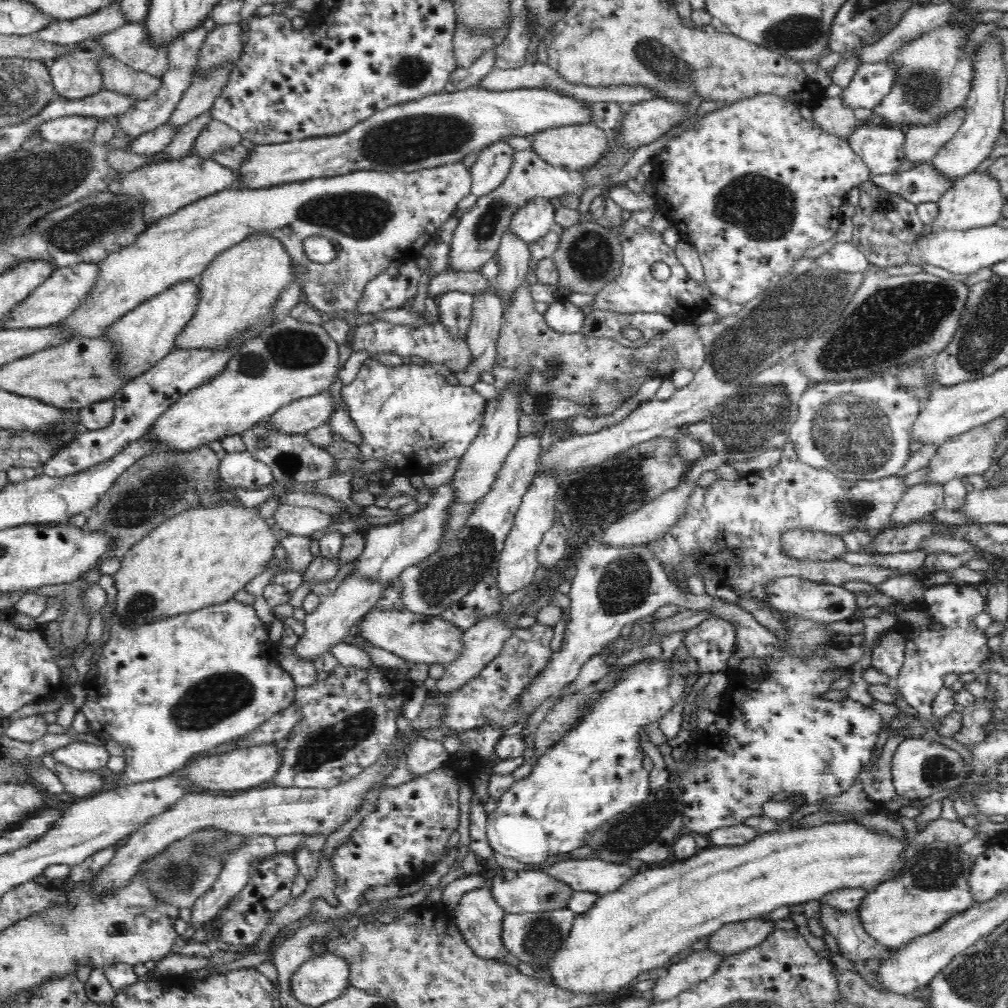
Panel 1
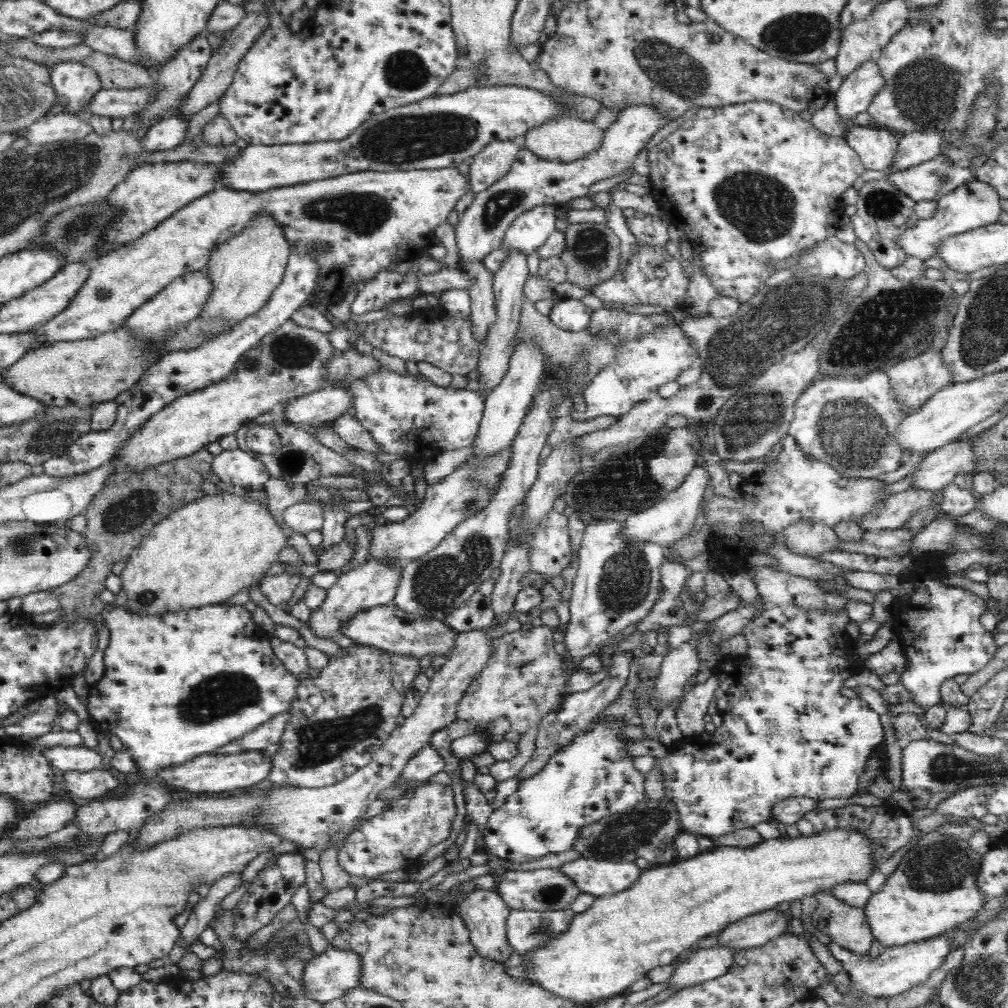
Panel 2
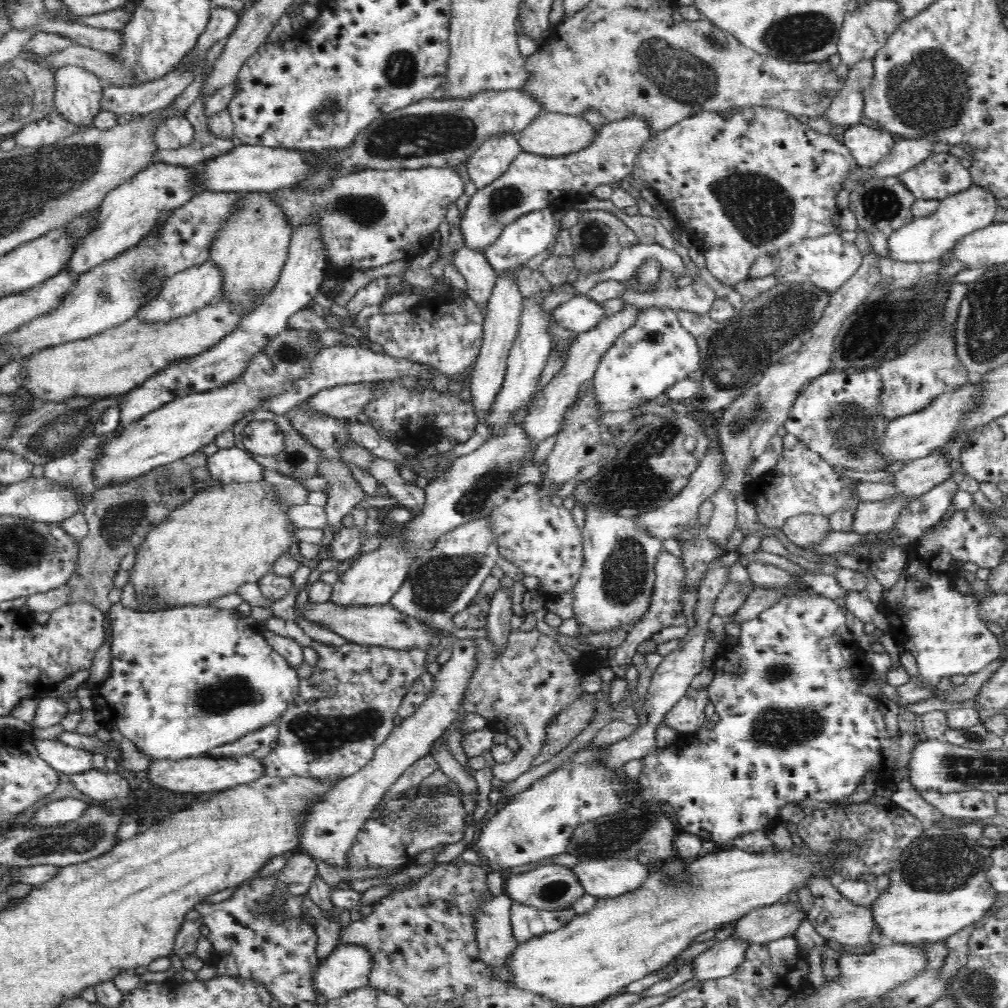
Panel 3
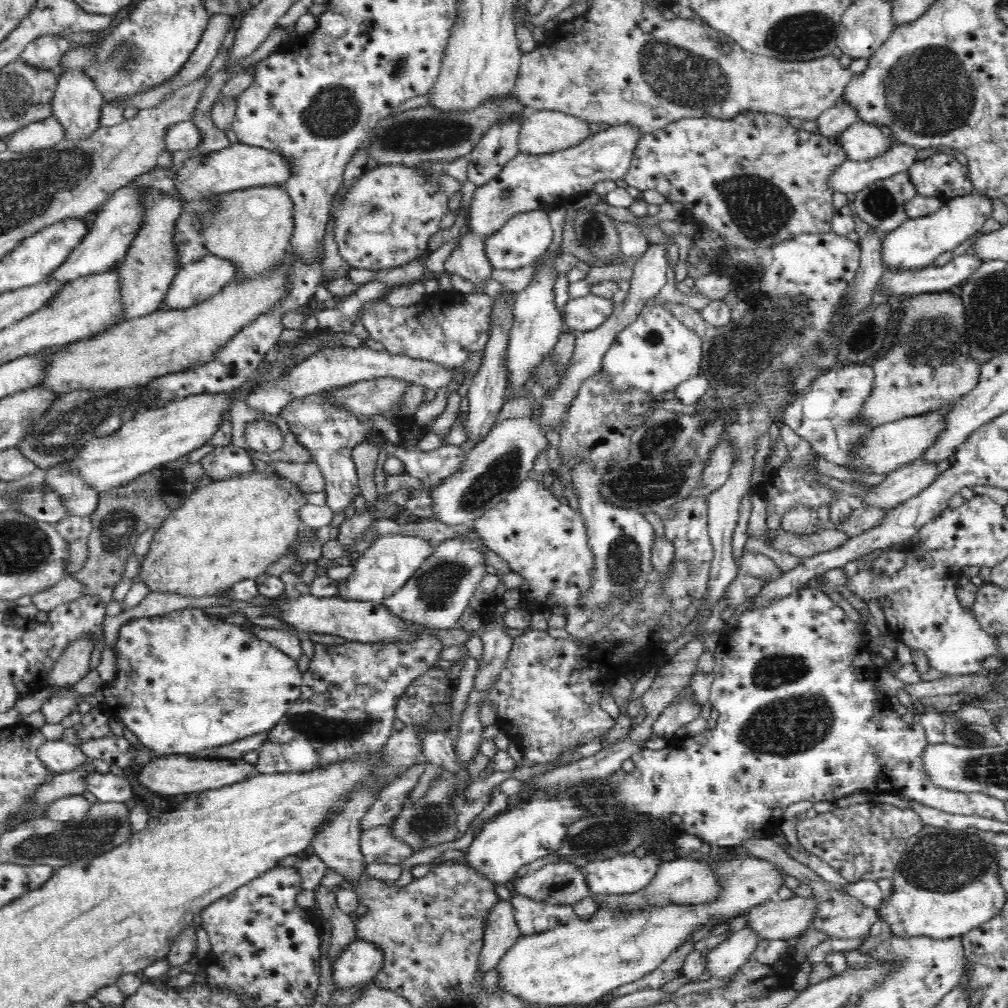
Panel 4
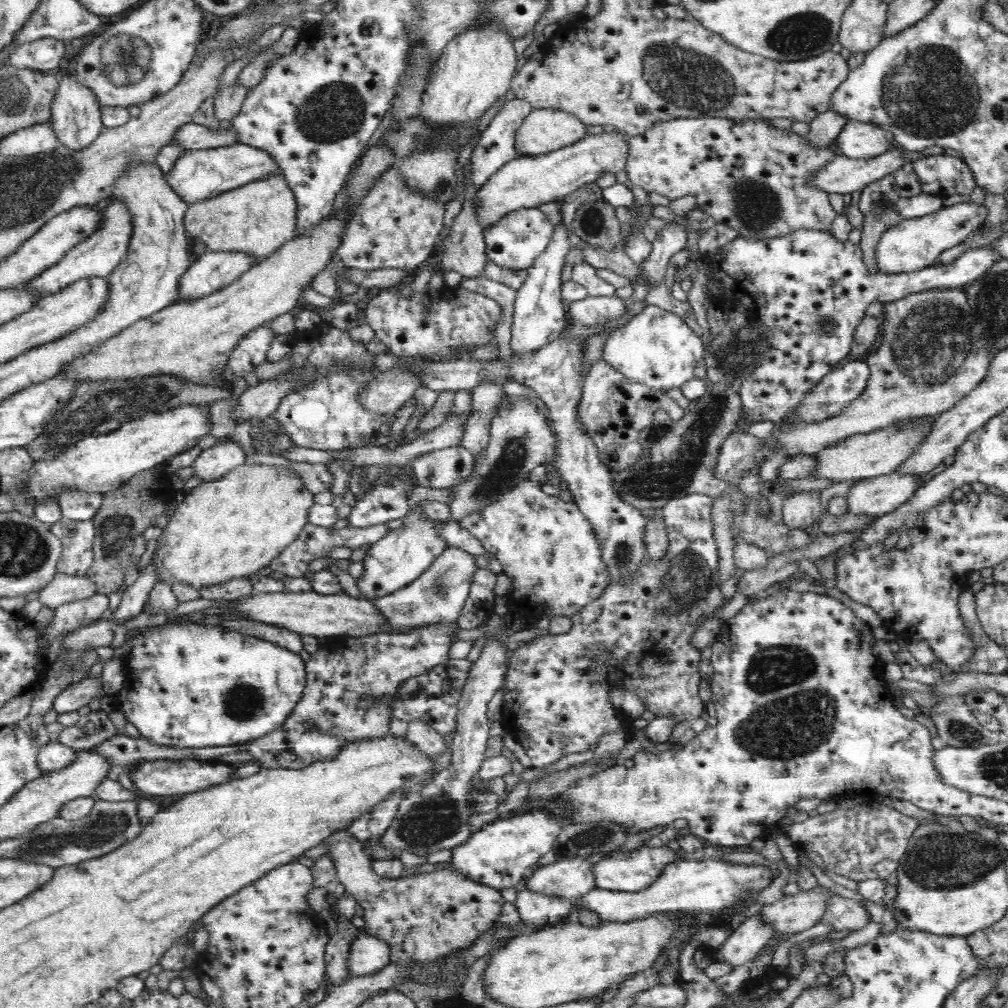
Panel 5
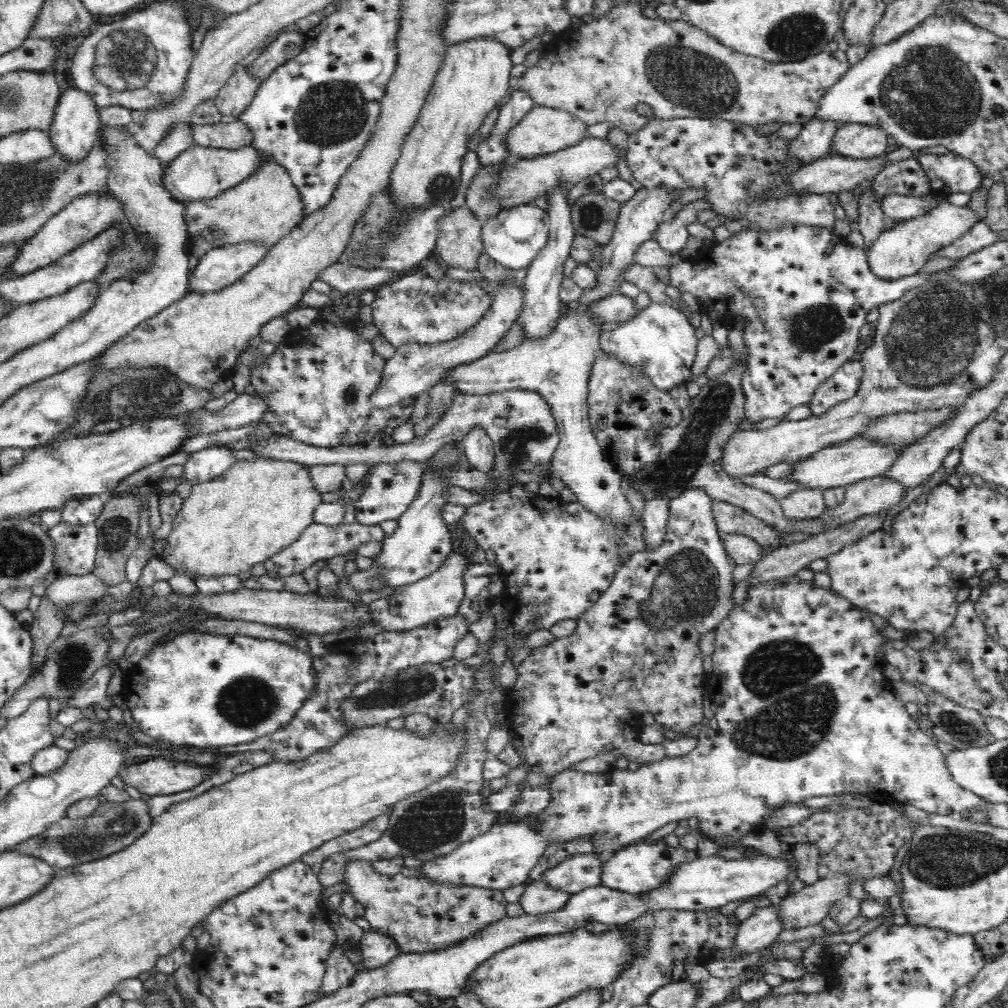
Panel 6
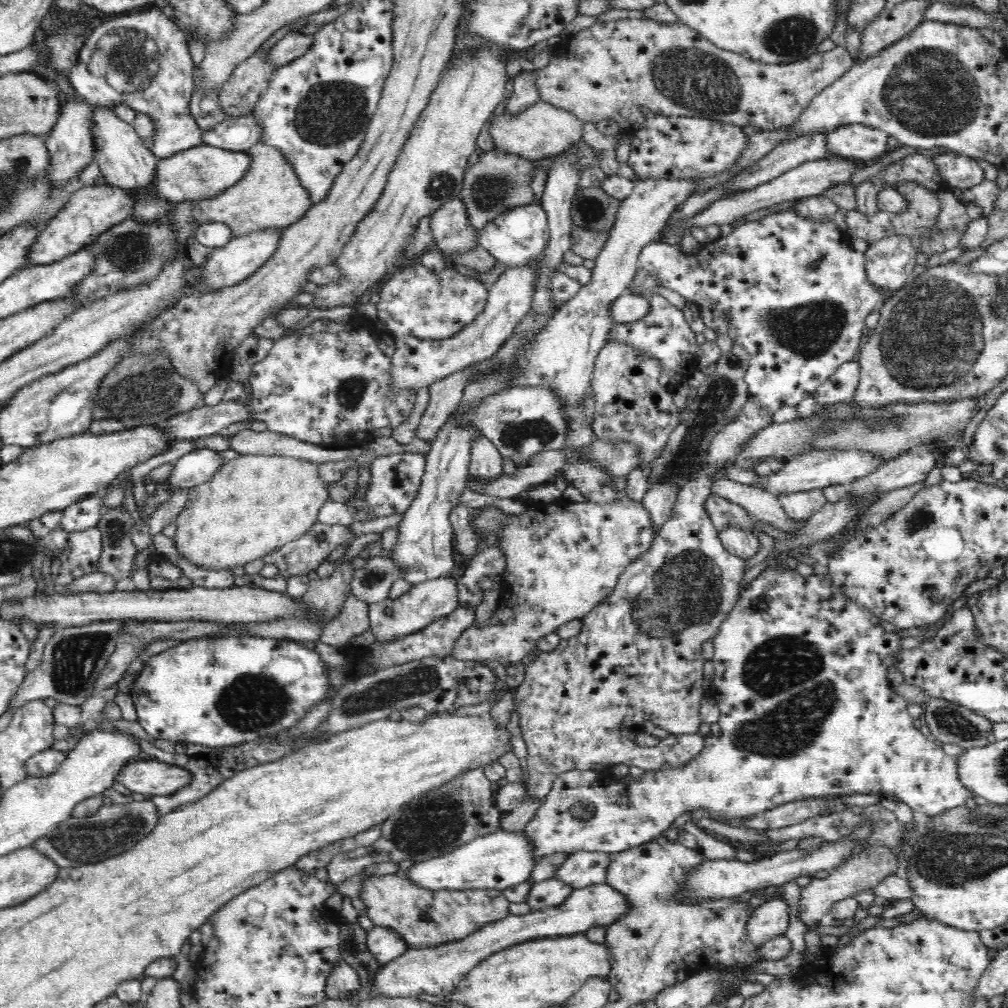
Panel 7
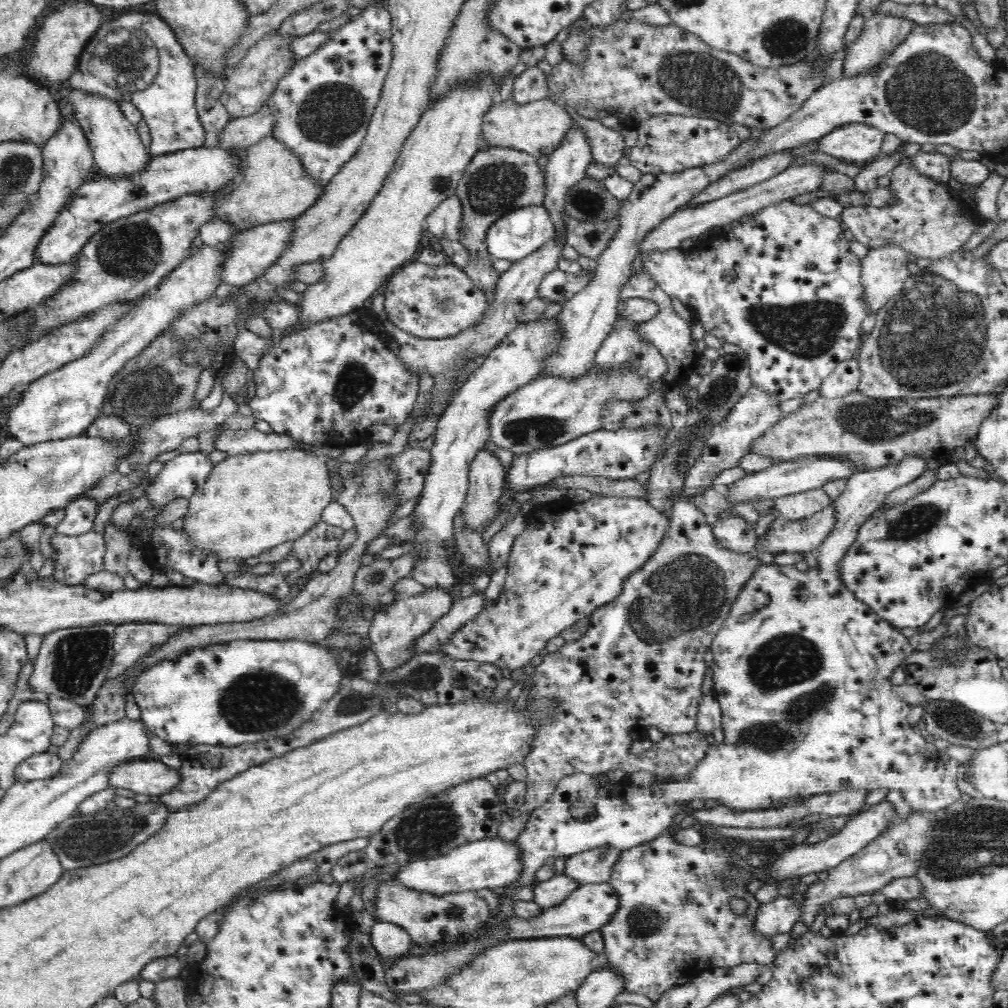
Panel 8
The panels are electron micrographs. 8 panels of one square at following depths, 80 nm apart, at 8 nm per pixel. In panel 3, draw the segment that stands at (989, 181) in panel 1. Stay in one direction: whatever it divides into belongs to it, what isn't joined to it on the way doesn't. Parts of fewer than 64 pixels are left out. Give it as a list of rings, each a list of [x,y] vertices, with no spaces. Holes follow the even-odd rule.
[[[974,183],[968,190],[943,198],[932,216],[915,219],[892,233],[888,239],[891,257],[902,262],[932,262],[946,258],[948,250],[964,235],[996,223],[997,200],[987,188]]]

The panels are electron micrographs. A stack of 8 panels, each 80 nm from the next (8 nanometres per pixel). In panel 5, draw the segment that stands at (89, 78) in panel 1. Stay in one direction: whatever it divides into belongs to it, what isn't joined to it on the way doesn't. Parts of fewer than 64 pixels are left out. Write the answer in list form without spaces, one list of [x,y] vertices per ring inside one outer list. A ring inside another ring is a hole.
[[[72,74],[64,76],[59,82],[59,88],[51,107],[51,120],[58,141],[64,147],[78,151],[87,148],[102,132],[103,121],[101,118],[101,105],[98,97],[84,82],[78,81],[78,77]]]

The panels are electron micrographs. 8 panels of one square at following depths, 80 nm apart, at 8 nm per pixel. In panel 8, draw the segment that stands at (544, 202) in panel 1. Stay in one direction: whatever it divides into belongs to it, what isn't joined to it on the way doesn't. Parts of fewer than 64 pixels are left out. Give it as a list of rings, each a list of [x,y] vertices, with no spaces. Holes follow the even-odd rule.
[[[543,204],[540,206],[523,206],[516,209],[496,220],[491,225],[491,228],[488,228],[484,243],[486,243],[486,249],[488,249],[492,259],[502,258],[517,263],[542,248],[554,236],[554,224]]]

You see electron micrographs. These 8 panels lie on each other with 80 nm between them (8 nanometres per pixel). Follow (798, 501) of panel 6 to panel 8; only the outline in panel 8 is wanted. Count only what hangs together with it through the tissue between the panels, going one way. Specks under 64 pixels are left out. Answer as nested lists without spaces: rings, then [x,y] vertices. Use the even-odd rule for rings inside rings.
[[[823,488],[797,492],[774,499],[775,507],[788,521],[799,521],[824,510],[832,500]]]

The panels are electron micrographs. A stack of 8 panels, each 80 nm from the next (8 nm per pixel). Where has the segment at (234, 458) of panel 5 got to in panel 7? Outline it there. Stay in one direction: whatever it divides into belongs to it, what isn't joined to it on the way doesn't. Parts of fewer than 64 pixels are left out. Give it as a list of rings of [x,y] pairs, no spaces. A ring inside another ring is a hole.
[[[203,447],[181,456],[175,465],[173,473],[167,480],[170,488],[187,488],[204,484],[222,468],[226,462],[222,455],[212,449]]]

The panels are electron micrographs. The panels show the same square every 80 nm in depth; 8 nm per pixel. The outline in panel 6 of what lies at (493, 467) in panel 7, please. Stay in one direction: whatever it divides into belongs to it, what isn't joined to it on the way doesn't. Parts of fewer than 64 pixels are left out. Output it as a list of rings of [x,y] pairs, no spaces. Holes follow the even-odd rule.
[[[474,426],[458,445],[476,470],[492,471],[492,464],[494,464],[492,439],[487,435],[486,429]]]

